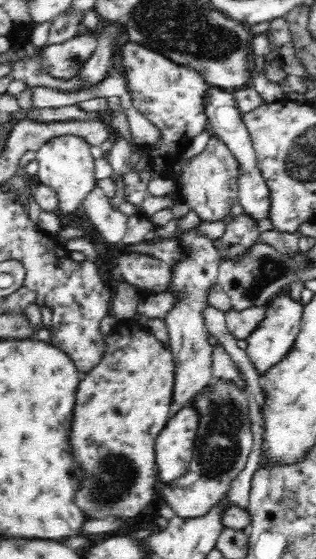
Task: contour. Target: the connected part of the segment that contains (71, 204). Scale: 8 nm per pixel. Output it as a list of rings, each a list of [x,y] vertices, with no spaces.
[[[58,136],[46,142],[36,151],[36,154],[39,163],[37,172],[39,184],[53,189],[55,196],[59,199],[59,204],[56,207],[59,213],[73,214],[81,206],[87,194],[95,188],[96,178],[91,145],[77,136]]]

